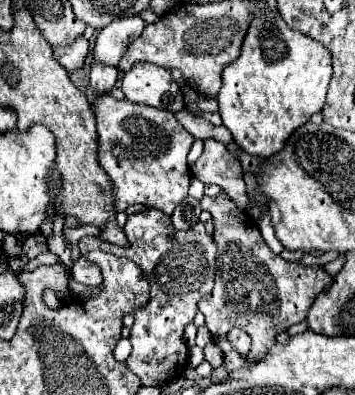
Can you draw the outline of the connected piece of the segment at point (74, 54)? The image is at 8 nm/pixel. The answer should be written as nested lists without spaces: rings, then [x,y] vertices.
[[[78,38],[74,44],[70,46],[56,46],[54,48],[54,58],[68,70],[68,72],[76,72],[78,68],[82,68],[86,56],[88,56],[90,44],[86,38]]]

